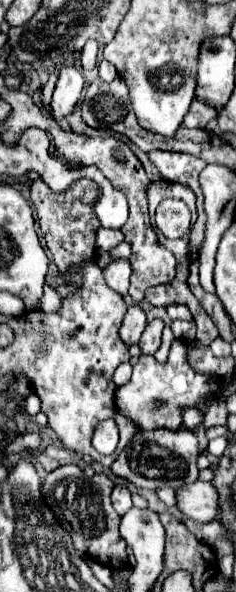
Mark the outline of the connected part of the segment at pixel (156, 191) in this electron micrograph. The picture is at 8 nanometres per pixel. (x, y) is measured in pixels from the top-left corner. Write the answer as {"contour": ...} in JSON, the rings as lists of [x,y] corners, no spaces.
{"contour":[[[156,180],[156,182],[150,182],[150,188],[148,188],[148,202],[150,202],[150,216],[154,216],[154,210],[156,206],[160,204],[160,200],[164,198],[162,196],[162,190],[168,188],[168,180]]]}

